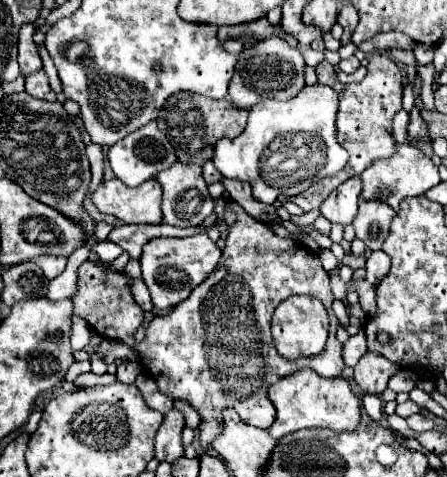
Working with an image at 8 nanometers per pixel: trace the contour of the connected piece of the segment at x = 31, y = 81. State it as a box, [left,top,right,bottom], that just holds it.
[26,70,56,100]

